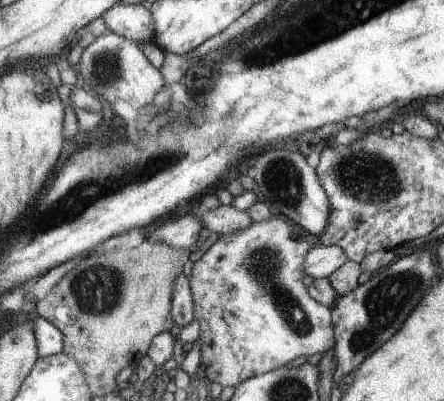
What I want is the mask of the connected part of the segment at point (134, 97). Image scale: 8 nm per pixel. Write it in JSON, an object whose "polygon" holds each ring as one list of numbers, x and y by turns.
{"polygon":[[114,32,98,36,84,48,76,69,78,75,91,87,90,91,111,105,116,99,122,99,138,110,144,105,150,105,156,94,165,89,162,71,154,69,152,63,148,65,148,59,144,57,140,45]]}

